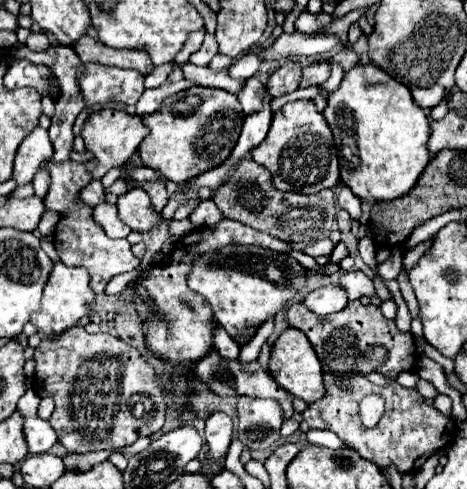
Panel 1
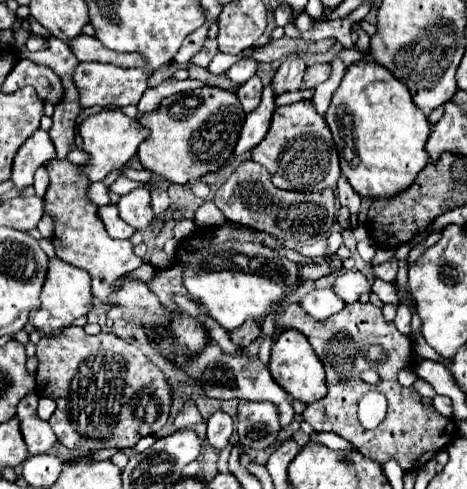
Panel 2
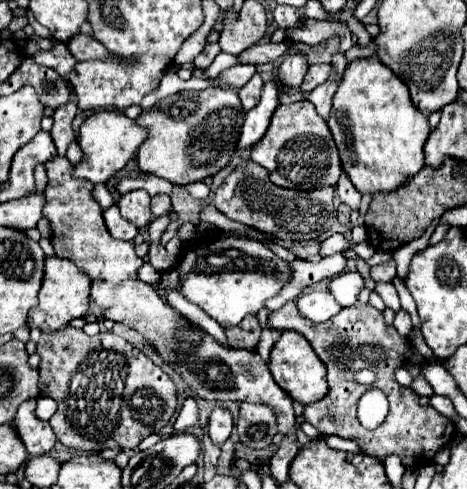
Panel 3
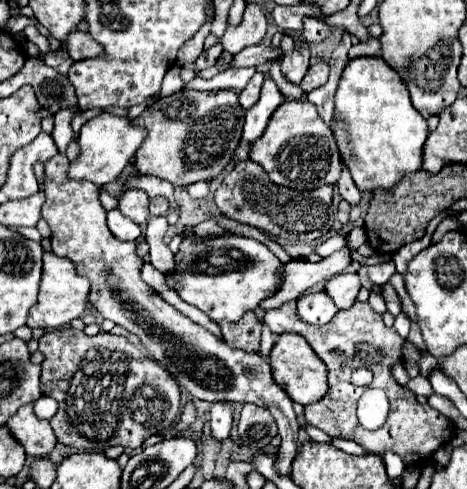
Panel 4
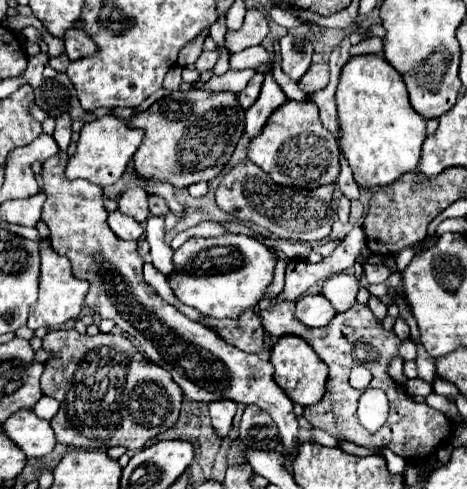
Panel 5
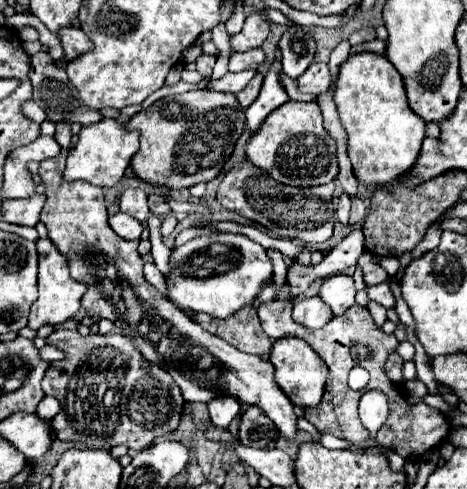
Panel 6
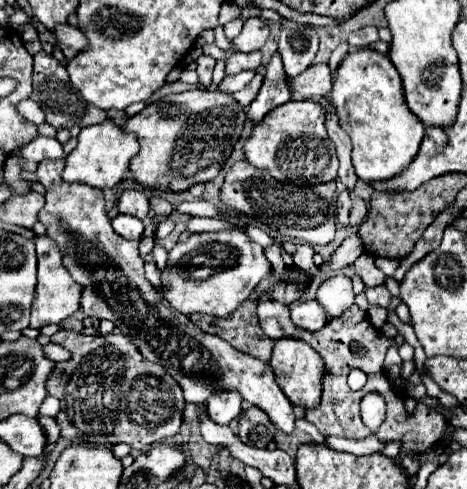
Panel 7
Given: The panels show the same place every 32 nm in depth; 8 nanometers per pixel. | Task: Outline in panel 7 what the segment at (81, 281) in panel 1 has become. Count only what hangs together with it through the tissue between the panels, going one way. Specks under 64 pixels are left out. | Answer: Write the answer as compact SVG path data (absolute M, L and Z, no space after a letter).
M36 236L36 254L38 254L38 284L36 284L36 300L32 304L32 316L30 316L30 328L42 328L46 324L60 324L68 316L72 316L80 308L80 296L82 286L76 284L70 276L70 272L62 264L60 250L56 248L56 242L48 236Z

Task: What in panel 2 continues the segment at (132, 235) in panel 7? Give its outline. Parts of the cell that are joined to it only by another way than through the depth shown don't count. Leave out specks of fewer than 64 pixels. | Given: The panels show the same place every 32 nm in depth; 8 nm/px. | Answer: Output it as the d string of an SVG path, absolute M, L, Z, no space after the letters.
M114 204L100 206L98 218L104 224L108 236L112 236L112 238L130 238L134 234L134 228L128 228L128 224L124 224L124 220L120 220Z

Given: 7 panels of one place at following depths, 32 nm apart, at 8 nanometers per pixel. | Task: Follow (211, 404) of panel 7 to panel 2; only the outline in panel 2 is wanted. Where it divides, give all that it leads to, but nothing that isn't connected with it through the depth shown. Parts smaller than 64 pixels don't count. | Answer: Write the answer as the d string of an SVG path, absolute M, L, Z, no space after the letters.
M214 412L210 418L208 418L208 428L206 428L206 440L210 442L210 446L216 450L216 452L222 452L228 442L230 442L230 436L232 436L232 418L226 414L226 412Z

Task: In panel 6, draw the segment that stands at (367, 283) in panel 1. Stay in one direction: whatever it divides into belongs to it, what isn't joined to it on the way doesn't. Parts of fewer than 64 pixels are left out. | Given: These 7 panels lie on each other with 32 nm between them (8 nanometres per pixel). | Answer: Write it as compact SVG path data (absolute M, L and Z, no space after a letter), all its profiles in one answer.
M336 274L324 280L320 292L320 298L324 298L324 302L332 308L334 316L344 314L350 306L354 306L354 296L356 296L356 288L354 288L354 278L348 274Z

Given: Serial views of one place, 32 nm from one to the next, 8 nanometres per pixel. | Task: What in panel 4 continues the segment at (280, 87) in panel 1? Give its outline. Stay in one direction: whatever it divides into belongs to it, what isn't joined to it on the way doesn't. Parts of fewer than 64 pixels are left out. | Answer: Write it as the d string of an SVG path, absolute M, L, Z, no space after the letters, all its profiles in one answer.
M284 36L282 38L282 48L284 48L284 56L282 56L282 74L286 76L286 80L290 80L292 84L300 84L306 70L308 70L308 44L304 44L302 40L298 40L296 36Z

